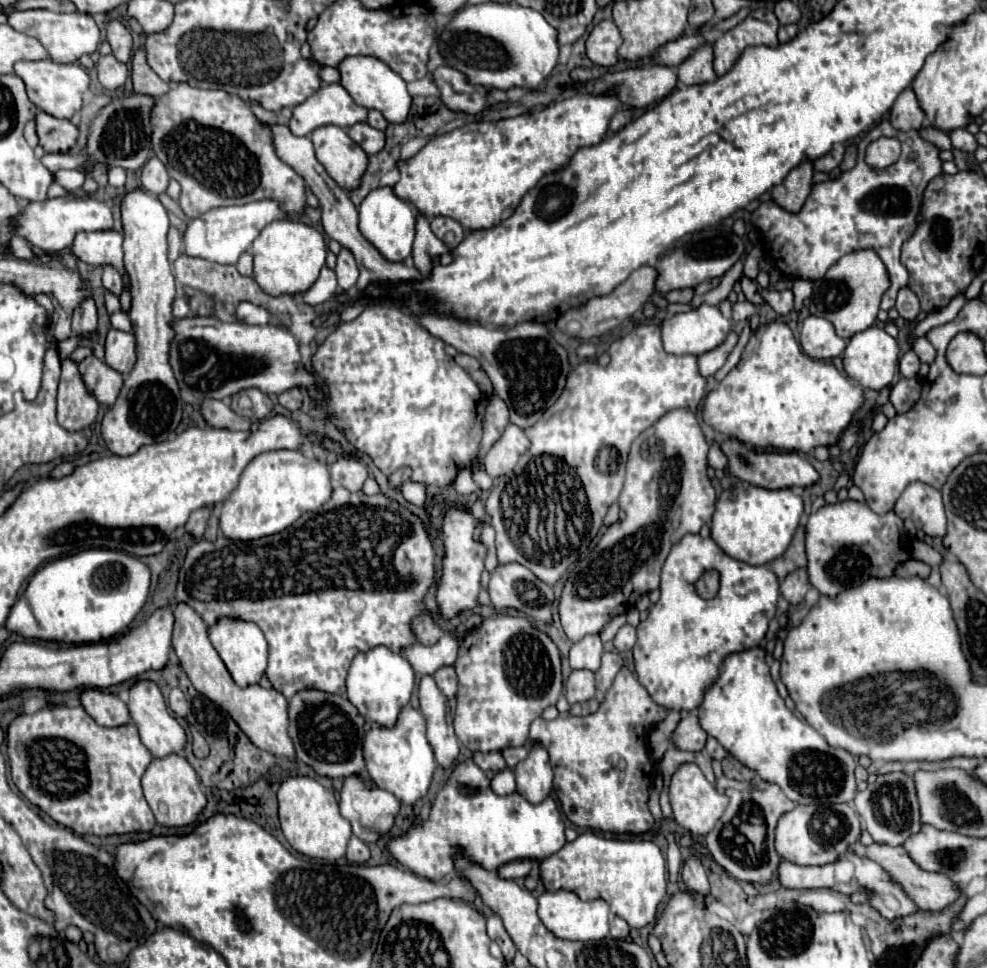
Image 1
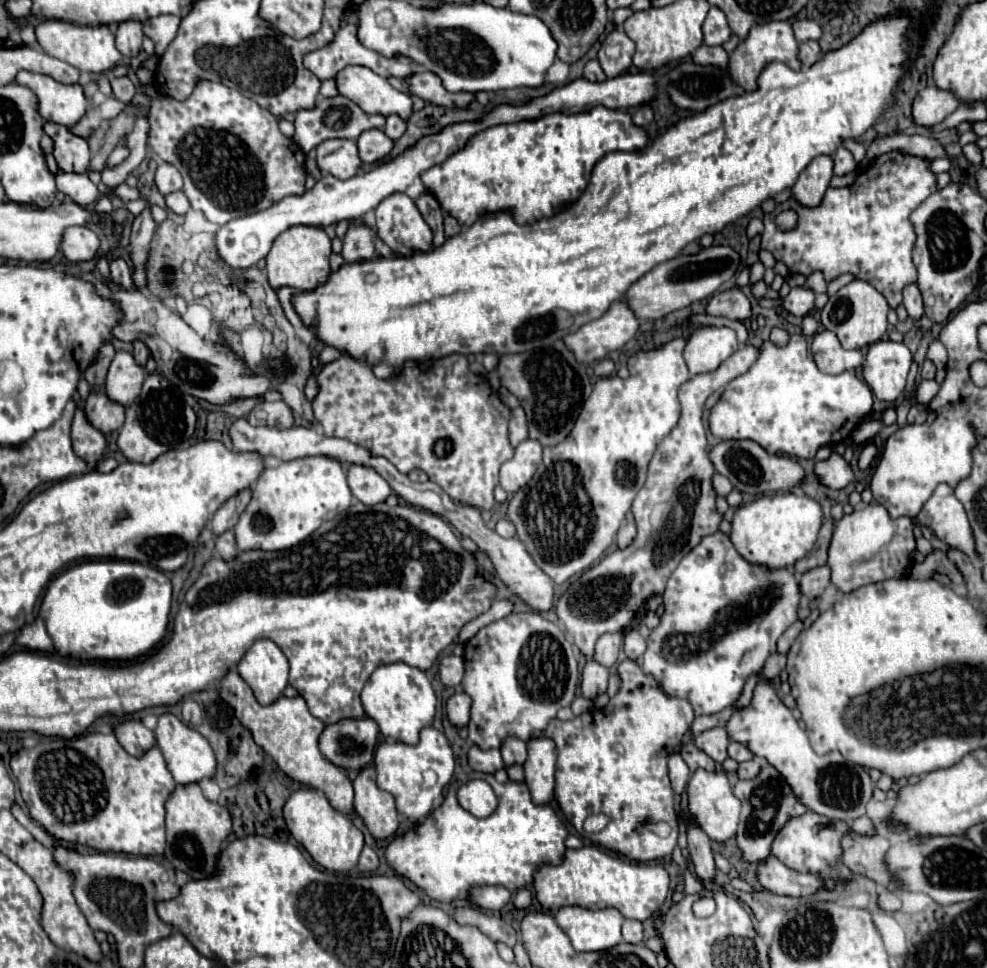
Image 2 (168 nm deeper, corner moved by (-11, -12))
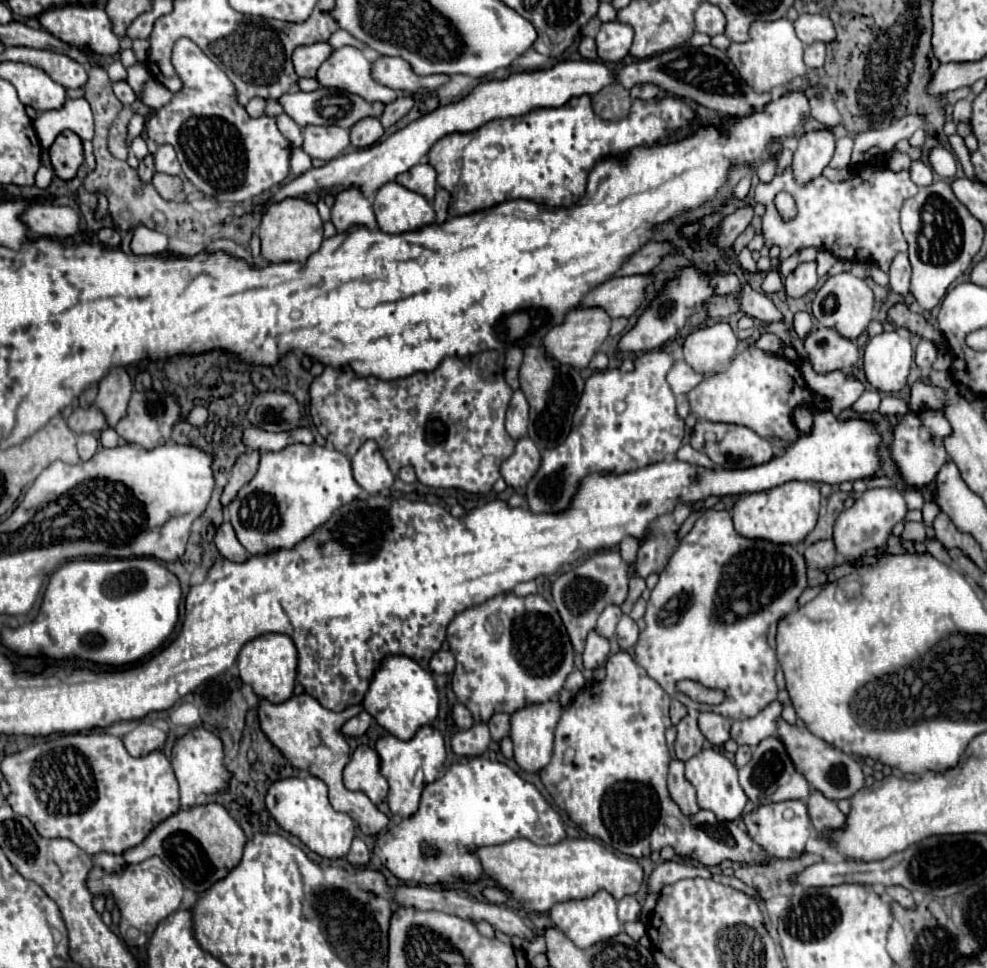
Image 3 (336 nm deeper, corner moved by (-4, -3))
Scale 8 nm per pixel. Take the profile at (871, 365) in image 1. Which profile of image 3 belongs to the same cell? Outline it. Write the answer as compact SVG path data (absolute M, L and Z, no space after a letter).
M885 331L869 339L863 359L867 381L877 391L899 393L907 385L913 347L909 339L901 337L897 331Z

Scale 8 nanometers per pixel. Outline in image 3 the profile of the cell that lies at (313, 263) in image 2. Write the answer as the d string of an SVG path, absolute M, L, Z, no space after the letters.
M283 199L281 203L271 203L263 219L259 223L259 237L261 237L261 255L267 261L305 261L313 251L317 251L323 243L323 221L315 203L305 199Z

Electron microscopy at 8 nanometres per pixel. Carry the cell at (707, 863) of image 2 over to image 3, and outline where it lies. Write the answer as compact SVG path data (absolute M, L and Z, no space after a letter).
M671 759L671 763L669 763L669 793L685 815L695 815L699 811L697 799L695 799L695 787L685 779L683 767L685 767L683 761Z

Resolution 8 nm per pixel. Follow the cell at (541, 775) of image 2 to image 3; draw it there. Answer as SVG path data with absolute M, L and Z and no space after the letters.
M545 701L545 703L533 703L521 707L521 711L515 711L511 715L511 731L509 737L513 739L515 749L515 761L523 771L541 771L551 755L553 755L553 735L555 727L561 717L561 703L559 701Z

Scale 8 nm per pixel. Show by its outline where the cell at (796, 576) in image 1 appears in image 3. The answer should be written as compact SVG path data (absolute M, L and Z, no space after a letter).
M823 539L817 543L811 543L805 549L805 561L811 567L817 569L829 569L835 561L837 561L837 551L835 551L835 543L833 539Z

